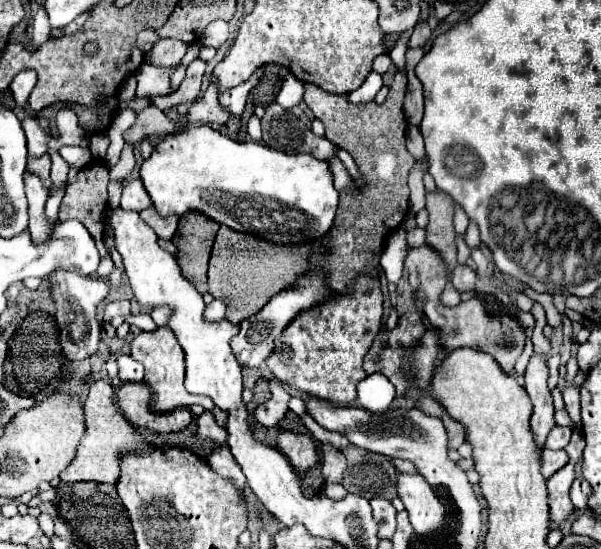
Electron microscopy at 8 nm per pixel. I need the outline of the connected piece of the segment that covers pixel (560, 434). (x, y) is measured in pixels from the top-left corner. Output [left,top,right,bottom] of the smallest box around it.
[545,426,573,450]

